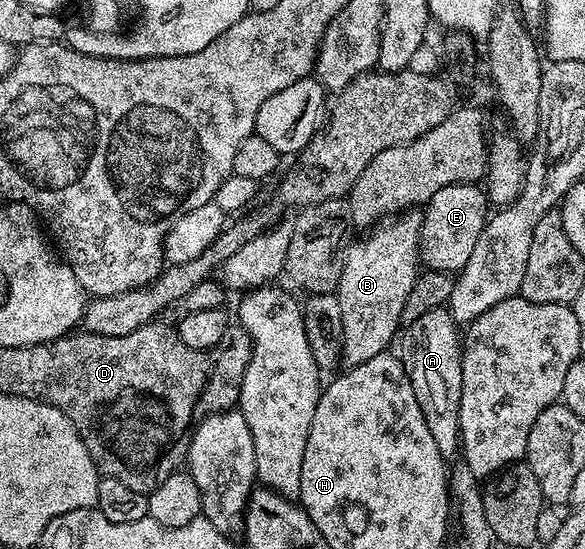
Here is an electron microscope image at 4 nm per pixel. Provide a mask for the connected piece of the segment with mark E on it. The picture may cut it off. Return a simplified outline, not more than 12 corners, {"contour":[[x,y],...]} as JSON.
{"contour":[[479,184],[442,187],[423,206],[420,260],[466,267],[490,216]]}

